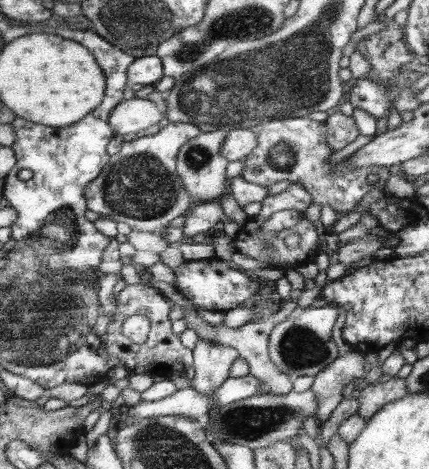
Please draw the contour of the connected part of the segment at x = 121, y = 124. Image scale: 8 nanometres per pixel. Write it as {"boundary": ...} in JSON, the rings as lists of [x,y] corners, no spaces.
{"boundary":[[[130,99],[122,101],[119,106],[112,109],[108,123],[116,135],[128,135],[138,133],[162,119],[162,111],[148,99]]]}

